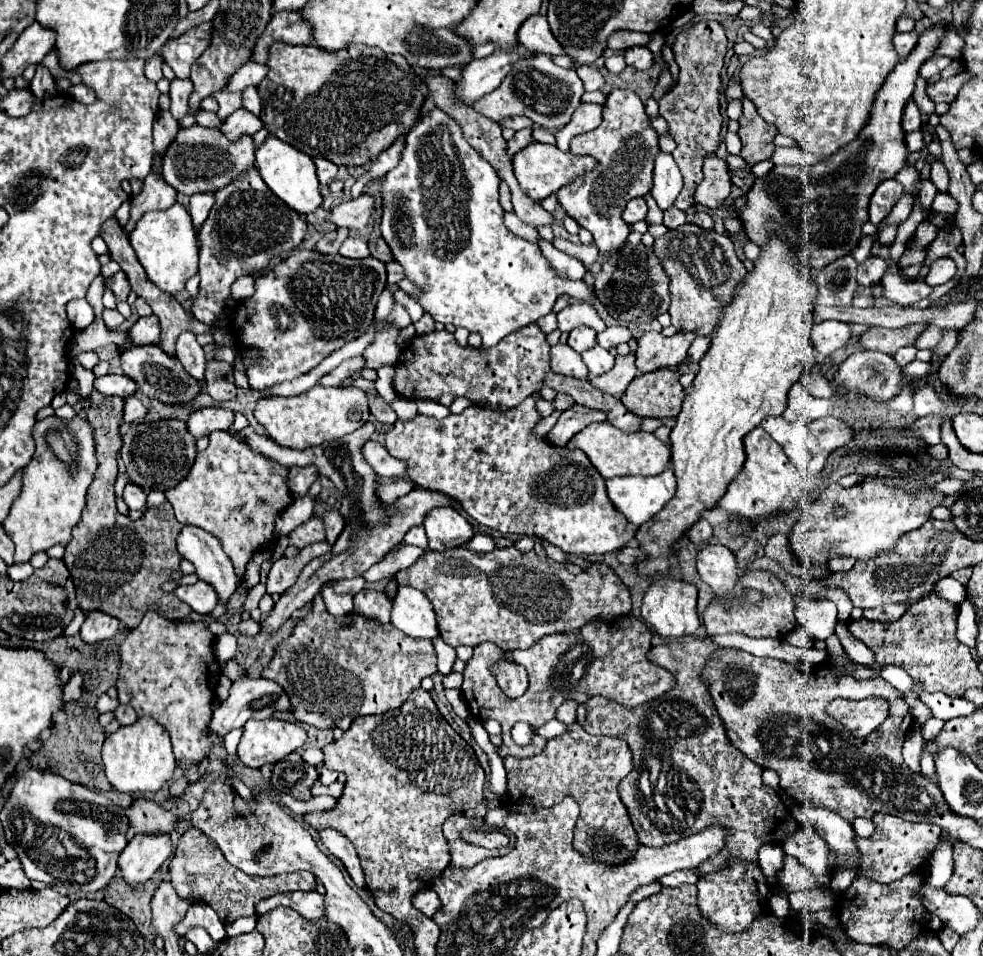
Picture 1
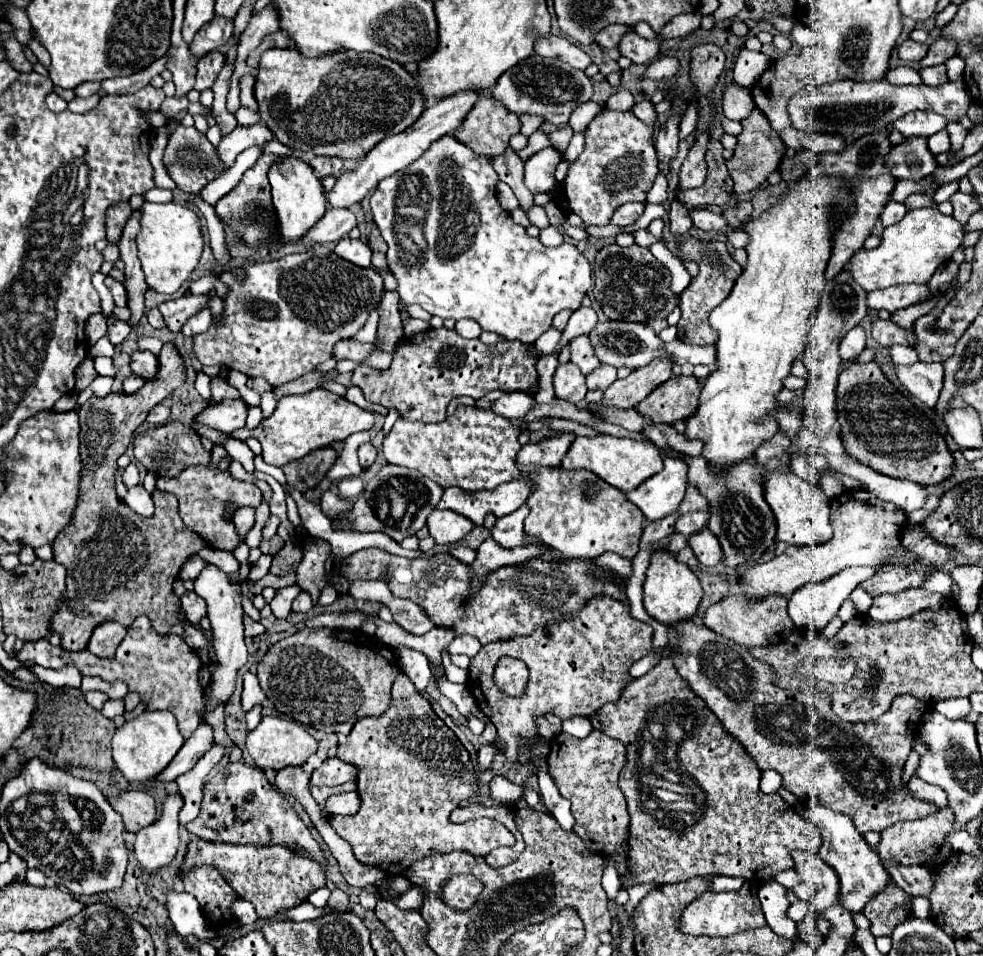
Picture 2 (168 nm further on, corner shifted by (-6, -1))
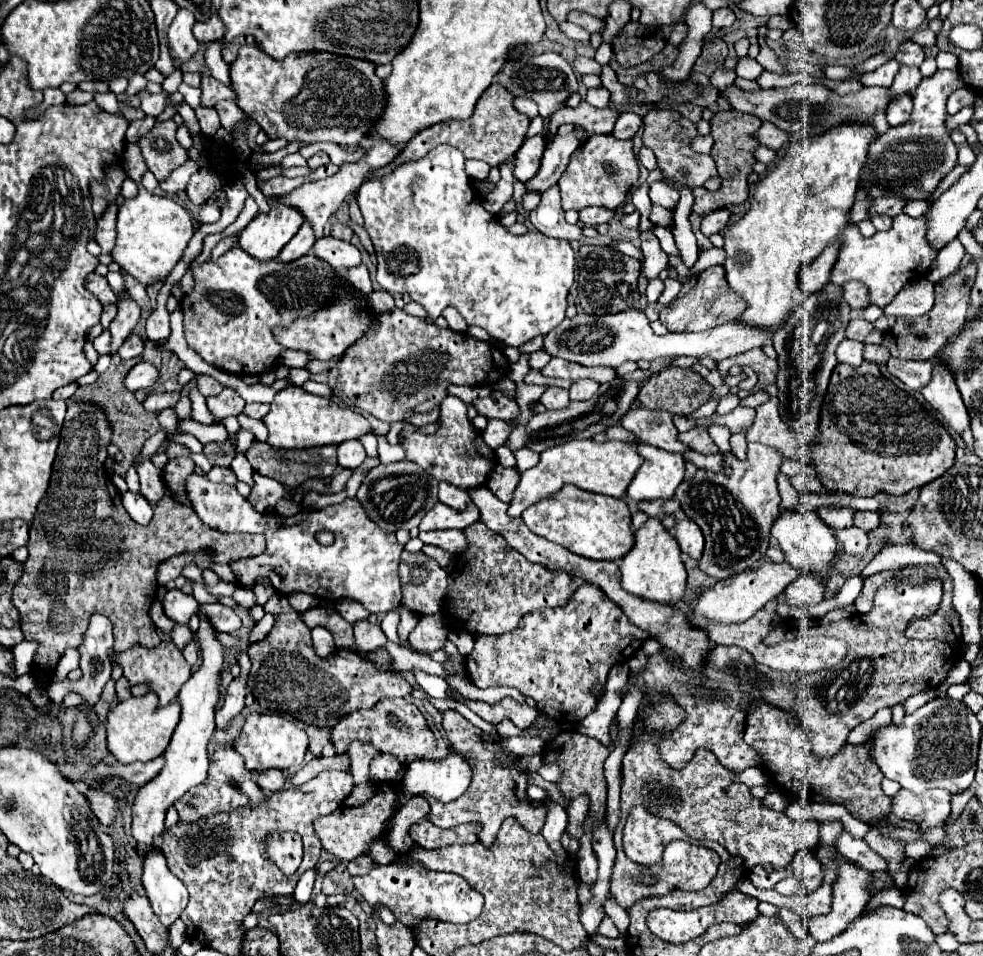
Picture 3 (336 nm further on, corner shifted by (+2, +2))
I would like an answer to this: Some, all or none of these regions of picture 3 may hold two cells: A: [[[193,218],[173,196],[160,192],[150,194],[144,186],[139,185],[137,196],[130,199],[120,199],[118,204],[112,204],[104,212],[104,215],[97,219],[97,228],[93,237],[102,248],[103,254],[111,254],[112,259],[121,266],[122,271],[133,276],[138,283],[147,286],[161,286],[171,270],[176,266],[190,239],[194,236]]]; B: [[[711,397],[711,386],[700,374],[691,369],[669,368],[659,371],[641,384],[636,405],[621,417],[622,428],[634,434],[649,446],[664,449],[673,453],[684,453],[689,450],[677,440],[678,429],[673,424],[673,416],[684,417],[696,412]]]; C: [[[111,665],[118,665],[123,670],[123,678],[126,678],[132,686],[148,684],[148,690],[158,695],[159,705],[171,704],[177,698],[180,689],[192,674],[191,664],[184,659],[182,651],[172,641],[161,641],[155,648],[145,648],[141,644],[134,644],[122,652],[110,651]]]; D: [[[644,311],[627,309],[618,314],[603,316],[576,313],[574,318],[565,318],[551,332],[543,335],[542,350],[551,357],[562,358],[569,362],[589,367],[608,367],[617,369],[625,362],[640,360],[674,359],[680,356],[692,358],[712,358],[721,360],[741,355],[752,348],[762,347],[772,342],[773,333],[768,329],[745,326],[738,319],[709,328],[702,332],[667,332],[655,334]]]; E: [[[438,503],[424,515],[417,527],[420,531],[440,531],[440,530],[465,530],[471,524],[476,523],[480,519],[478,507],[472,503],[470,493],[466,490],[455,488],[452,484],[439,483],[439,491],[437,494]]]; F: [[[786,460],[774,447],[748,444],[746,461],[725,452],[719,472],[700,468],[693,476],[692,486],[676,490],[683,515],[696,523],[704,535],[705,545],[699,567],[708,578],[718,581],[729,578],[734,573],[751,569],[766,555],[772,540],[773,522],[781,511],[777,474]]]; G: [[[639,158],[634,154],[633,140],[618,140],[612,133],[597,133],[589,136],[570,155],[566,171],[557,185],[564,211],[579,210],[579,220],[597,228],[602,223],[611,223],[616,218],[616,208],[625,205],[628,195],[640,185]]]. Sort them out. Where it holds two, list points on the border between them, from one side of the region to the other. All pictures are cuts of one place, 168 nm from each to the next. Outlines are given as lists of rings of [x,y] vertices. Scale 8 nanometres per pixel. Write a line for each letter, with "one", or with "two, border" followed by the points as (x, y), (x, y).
A: two, border (118, 204), (116, 212), (116, 237), (111, 253)
B: two, border (636, 404), (638, 403), (649, 409), (664, 410), (673, 415)
C: one
D: one
E: two, border (439, 500), (441, 503), (459, 510), (471, 503)
F: one
G: two, border (615, 210), (609, 207), (588, 206), (579, 211)

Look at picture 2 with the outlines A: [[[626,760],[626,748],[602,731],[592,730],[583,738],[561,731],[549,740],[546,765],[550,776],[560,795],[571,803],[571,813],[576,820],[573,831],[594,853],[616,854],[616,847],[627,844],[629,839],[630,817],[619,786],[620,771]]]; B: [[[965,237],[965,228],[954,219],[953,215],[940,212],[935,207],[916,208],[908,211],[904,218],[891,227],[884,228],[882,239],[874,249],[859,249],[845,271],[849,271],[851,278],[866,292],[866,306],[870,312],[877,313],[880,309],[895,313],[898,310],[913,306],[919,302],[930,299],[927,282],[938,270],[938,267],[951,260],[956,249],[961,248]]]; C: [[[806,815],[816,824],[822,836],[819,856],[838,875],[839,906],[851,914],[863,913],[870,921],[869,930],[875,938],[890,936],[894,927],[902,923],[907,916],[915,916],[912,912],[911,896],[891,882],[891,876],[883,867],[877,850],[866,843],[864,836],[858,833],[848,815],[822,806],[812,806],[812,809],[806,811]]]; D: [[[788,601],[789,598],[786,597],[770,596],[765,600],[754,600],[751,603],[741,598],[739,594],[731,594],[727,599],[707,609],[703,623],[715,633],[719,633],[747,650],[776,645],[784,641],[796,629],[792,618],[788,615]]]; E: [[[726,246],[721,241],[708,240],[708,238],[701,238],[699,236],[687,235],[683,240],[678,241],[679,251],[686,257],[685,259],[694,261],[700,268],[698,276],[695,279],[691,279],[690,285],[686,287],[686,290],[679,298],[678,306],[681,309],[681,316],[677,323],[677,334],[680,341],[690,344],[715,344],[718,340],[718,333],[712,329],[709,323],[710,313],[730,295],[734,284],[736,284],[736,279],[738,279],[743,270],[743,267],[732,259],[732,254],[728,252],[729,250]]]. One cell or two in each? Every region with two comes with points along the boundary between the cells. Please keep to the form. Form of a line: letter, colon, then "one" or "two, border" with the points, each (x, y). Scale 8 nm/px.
A: one
B: two, border (926, 284), (905, 283), (903, 285), (874, 288), (866, 292)
C: two, border (890, 881), (875, 897), (861, 912)
D: one
E: one

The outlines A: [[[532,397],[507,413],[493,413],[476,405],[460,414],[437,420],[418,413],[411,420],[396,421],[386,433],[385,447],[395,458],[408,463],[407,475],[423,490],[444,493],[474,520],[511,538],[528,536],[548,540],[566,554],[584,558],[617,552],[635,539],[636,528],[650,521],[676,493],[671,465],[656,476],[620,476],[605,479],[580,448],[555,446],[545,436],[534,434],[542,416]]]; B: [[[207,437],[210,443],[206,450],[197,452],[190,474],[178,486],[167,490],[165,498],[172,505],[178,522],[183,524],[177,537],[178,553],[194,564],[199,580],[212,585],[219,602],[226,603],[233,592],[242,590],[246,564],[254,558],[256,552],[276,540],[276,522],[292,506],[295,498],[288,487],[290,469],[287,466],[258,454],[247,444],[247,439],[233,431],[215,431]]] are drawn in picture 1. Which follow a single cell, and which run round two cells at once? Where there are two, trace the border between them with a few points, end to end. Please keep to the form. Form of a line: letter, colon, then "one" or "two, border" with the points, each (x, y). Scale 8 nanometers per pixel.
A: two, border (605, 479), (606, 494), (612, 506), (635, 528)
B: two, border (183, 525), (195, 524), (210, 531), (219, 539), (232, 563), (237, 589)

